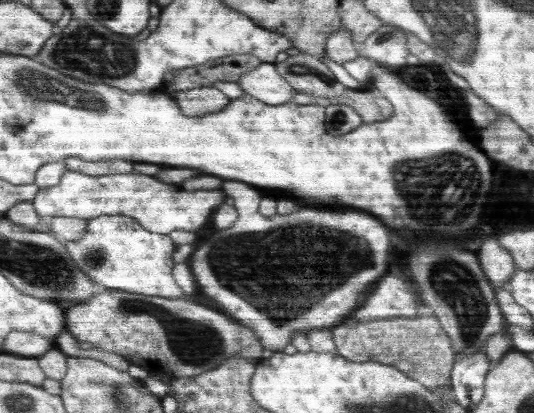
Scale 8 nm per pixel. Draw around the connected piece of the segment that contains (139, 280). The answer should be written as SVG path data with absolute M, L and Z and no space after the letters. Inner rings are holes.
M125 215L97 216L88 219L87 224L86 235L81 239L66 242L65 246L78 268L82 269L95 284L99 284L104 290L115 289L147 296L163 298L186 296L174 278L176 264L173 262L173 252L176 244L169 235L150 232L149 229L142 228L133 217Z

